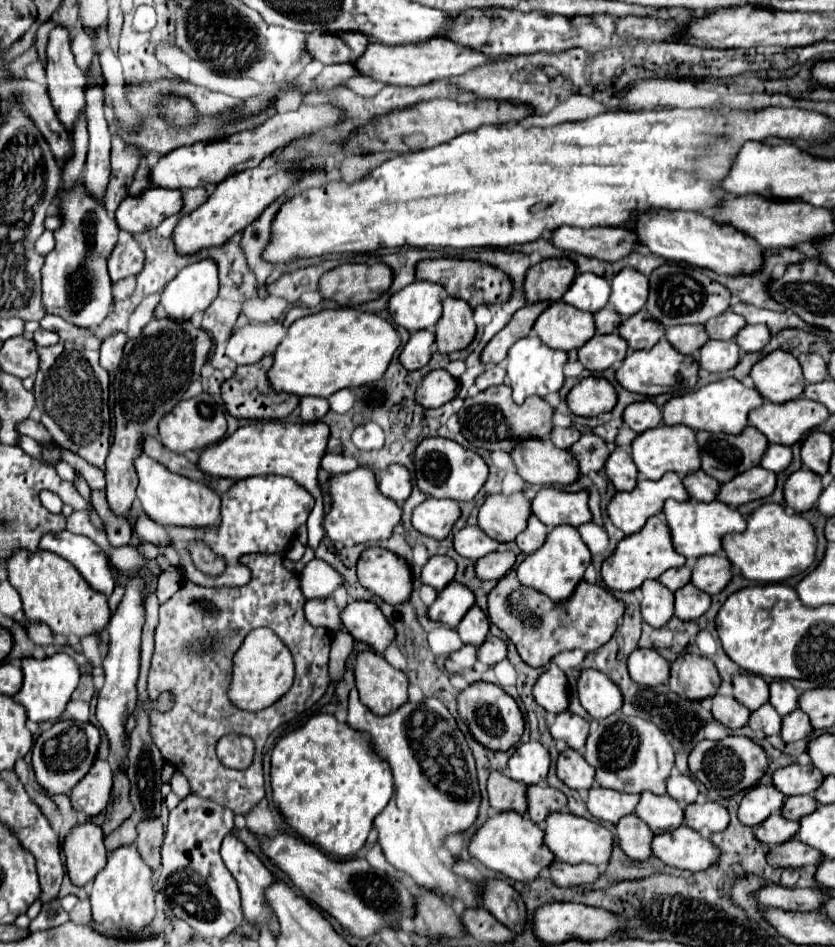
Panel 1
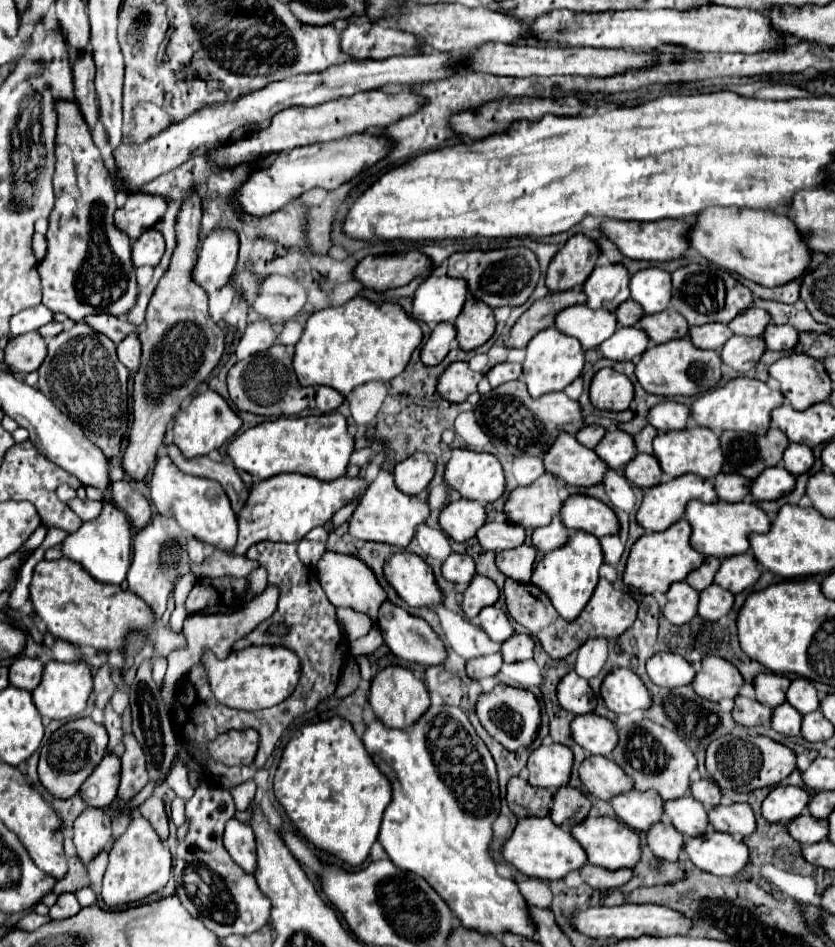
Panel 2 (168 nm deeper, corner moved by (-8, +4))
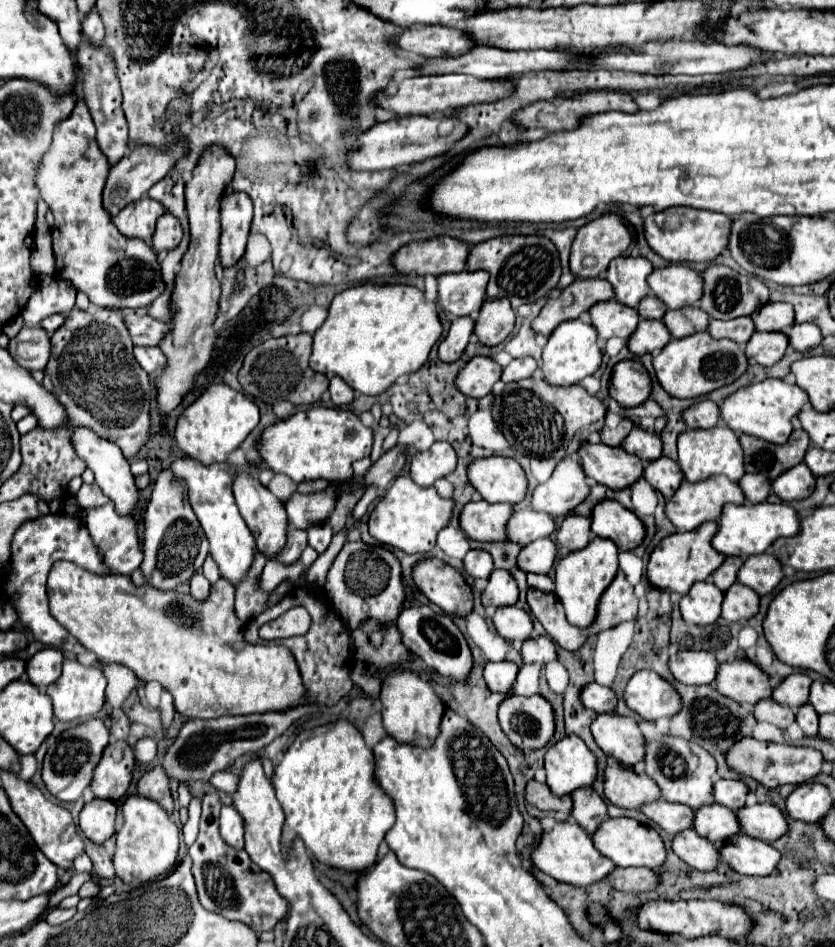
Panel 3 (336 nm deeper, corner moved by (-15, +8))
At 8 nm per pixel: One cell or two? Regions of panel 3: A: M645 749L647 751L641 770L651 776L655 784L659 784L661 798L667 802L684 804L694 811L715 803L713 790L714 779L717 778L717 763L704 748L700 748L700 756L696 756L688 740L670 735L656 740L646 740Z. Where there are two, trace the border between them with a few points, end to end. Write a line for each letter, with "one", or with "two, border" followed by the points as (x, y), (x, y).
A: one

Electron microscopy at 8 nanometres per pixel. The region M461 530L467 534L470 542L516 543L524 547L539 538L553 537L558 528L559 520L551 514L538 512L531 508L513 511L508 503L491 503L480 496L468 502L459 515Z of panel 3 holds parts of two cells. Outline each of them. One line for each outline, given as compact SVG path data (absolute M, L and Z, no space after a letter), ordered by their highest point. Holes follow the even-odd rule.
M476 496L462 509L459 526L470 542L509 543L507 525L512 516L513 505L491 503Z
M531 508L513 511L508 521L507 535L511 543L524 547L539 538L553 537L559 520L551 514L538 512Z

